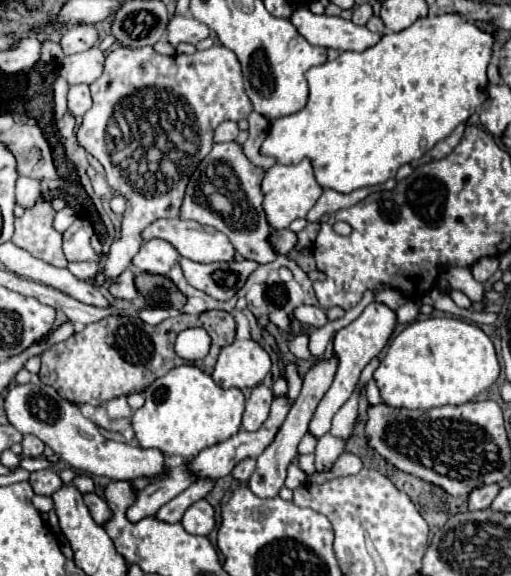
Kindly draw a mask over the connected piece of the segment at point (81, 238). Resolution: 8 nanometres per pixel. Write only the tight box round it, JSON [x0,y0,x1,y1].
[63,219,101,261]

